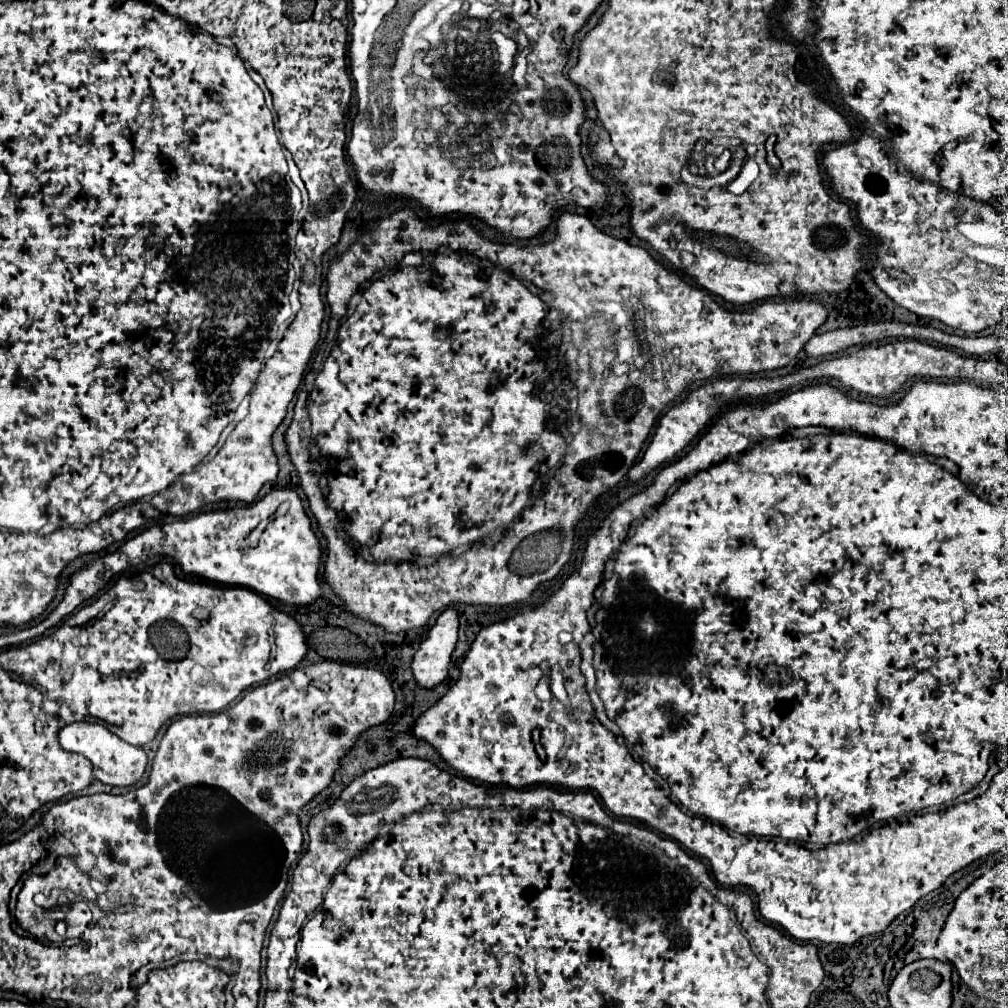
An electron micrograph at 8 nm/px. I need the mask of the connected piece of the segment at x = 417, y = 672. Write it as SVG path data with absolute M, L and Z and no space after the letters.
M447 608L413 656L411 670L417 686L429 690L447 678L449 660L457 644L457 630L457 612L455 608Z

